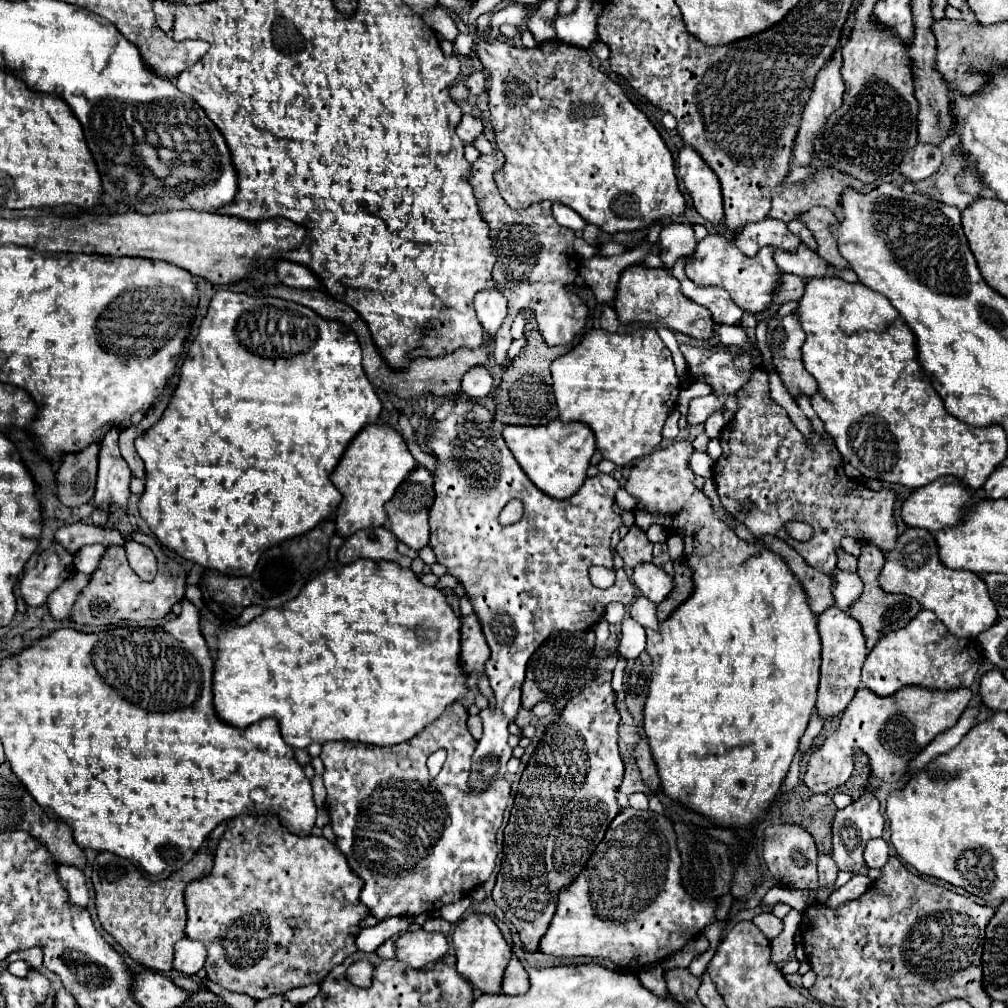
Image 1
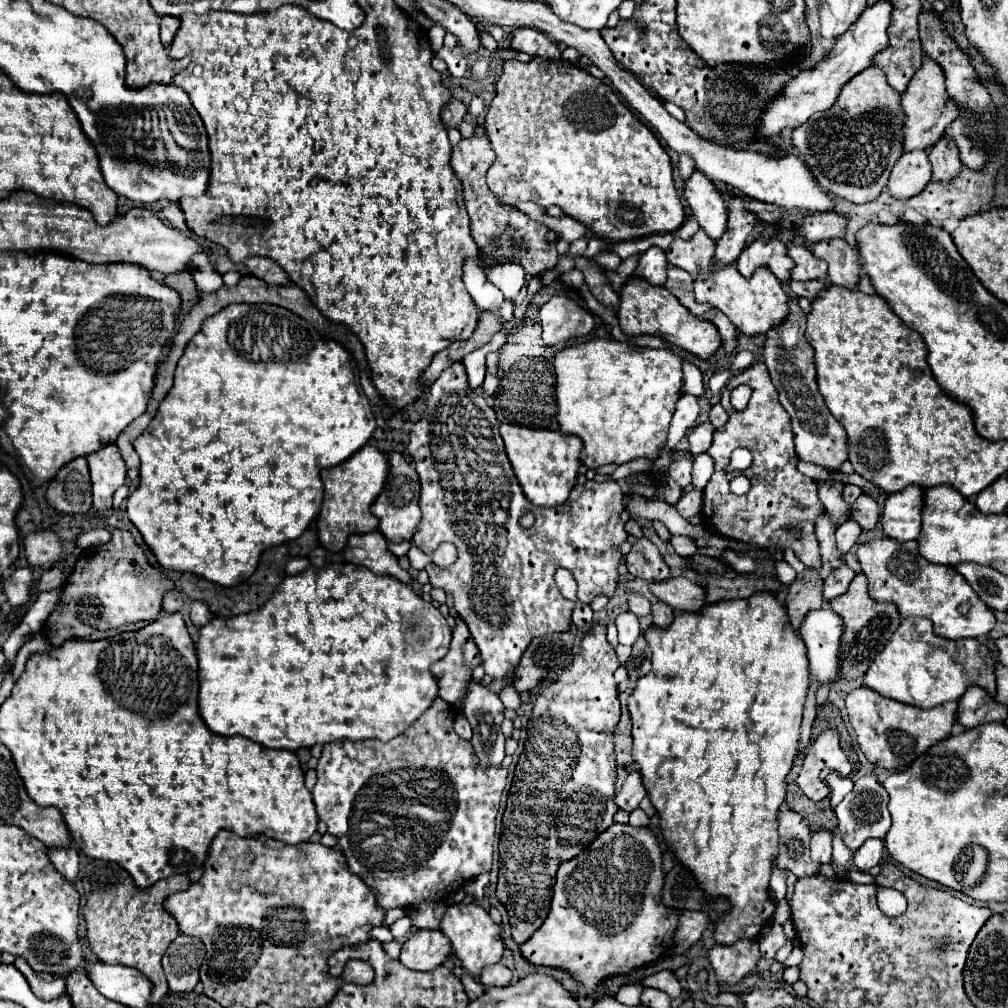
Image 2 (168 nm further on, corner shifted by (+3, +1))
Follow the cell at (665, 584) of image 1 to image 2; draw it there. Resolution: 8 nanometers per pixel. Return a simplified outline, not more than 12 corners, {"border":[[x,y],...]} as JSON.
{"border":[[685,577],[651,583],[651,593],[679,611],[705,605],[703,589]]}

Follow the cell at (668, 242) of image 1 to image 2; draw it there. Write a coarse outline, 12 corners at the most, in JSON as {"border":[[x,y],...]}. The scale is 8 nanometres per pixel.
{"border":[[651,247],[641,253],[633,275],[653,285],[665,285],[665,249]]}

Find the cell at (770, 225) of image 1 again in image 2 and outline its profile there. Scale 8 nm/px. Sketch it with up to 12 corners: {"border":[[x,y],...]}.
{"border":[[761,237],[737,259],[741,275],[751,277],[761,265],[777,279],[789,281],[789,259],[783,241]]}

